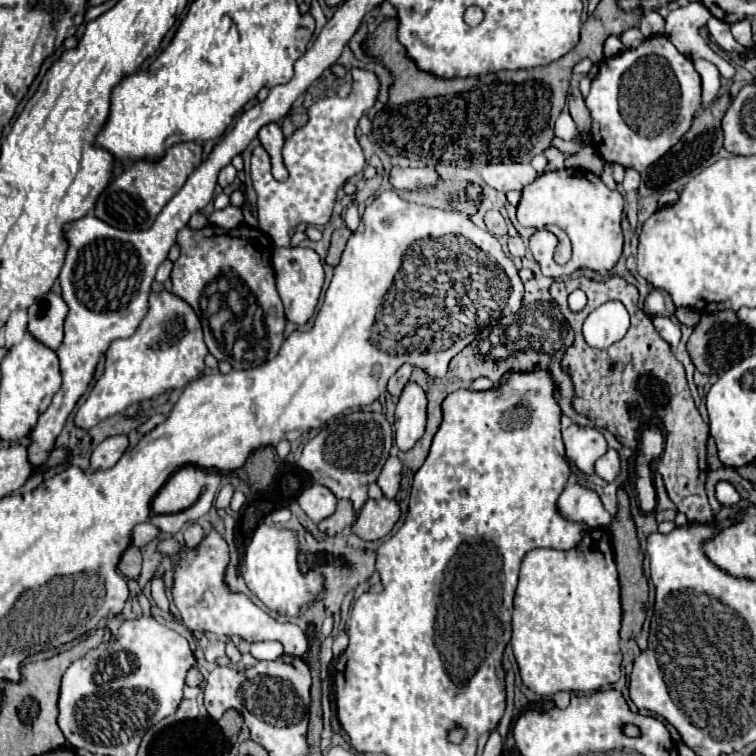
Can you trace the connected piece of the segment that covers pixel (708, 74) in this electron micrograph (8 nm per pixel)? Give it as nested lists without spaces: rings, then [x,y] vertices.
[[[696,59],[694,67],[696,67],[696,71],[702,77],[702,107],[708,107],[718,97],[718,91],[720,91],[720,73],[706,59]]]

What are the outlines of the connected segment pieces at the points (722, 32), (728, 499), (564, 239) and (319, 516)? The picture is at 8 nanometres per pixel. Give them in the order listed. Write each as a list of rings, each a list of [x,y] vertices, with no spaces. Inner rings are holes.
[[[712,17],[706,27],[708,27],[708,31],[712,33],[714,41],[716,41],[724,51],[728,51],[728,53],[738,53],[738,55],[752,55],[752,49],[750,49],[750,47],[744,47],[744,45],[740,45],[740,43],[734,41],[728,23]]]
[[[726,481],[716,483],[716,499],[718,499],[720,505],[724,505],[724,507],[732,507],[732,505],[740,503],[740,495],[738,495],[736,489],[734,489],[730,483],[726,483]]]
[[[551,225],[551,232],[554,233],[558,239],[560,239],[560,243],[558,243],[554,253],[554,260],[560,265],[568,263],[568,261],[570,261],[570,257],[572,257],[572,247],[570,247],[568,235],[554,225]]]
[[[310,485],[308,489],[304,489],[298,497],[298,503],[302,507],[302,511],[314,521],[314,523],[320,523],[322,519],[330,517],[336,509],[336,497],[334,493],[324,487],[324,485]]]

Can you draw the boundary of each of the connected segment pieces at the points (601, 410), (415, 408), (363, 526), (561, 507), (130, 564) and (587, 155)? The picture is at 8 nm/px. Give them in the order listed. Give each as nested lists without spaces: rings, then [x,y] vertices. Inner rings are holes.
[[[576,277],[576,279],[552,283],[550,295],[560,305],[562,315],[568,319],[568,323],[572,325],[572,329],[576,333],[574,347],[568,349],[568,353],[564,357],[564,365],[568,367],[568,373],[570,373],[574,387],[576,387],[576,399],[574,399],[576,411],[580,415],[592,419],[596,427],[606,427],[608,431],[612,431],[622,445],[638,449],[640,447],[640,425],[628,417],[626,403],[640,401],[640,405],[650,405],[650,409],[652,409],[652,405],[656,405],[658,407],[656,413],[660,411],[658,413],[660,429],[664,431],[664,451],[658,457],[658,473],[664,479],[668,497],[678,507],[678,511],[682,511],[692,523],[694,521],[710,523],[712,509],[710,509],[710,503],[708,503],[708,497],[704,491],[706,473],[708,473],[708,465],[706,465],[708,425],[702,421],[702,417],[694,405],[682,363],[672,355],[670,345],[656,333],[652,321],[638,307],[638,289],[634,285],[624,283],[624,279],[620,279],[620,277],[610,277],[608,281],[592,281],[586,277]],[[574,289],[582,289],[588,297],[586,307],[578,313],[574,313],[566,301]],[[608,301],[624,303],[630,313],[632,323],[630,323],[628,333],[620,341],[610,345],[608,349],[592,349],[582,337],[582,323],[596,307],[600,307],[602,303],[608,303]],[[648,379],[660,381],[662,385],[666,385],[666,399],[652,401],[652,397],[648,397],[648,389],[644,387],[644,383]],[[678,451],[682,453],[682,457],[672,457],[672,455],[678,455]]]
[[[410,381],[396,405],[396,421],[394,421],[394,441],[402,451],[414,447],[414,443],[422,437],[426,427],[426,395],[422,387]]]
[[[368,499],[352,523],[352,533],[364,541],[378,541],[392,531],[398,517],[400,507],[394,499]]]
[[[578,483],[566,485],[558,499],[558,511],[564,519],[584,523],[588,527],[608,527],[612,521],[610,513],[602,507],[600,497]]]
[[[132,545],[120,559],[120,571],[130,577],[130,579],[136,579],[138,573],[140,573],[140,565],[142,565],[142,553],[136,545]]]
[[[582,149],[580,153],[574,153],[572,157],[566,159],[566,167],[580,167],[586,171],[592,171],[594,175],[602,175],[604,159],[596,153],[596,149]]]

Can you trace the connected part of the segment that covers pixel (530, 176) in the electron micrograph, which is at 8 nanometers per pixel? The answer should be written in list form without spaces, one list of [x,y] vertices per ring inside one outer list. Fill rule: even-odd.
[[[498,163],[482,169],[482,179],[496,191],[522,191],[524,185],[532,183],[538,173],[530,163]]]

